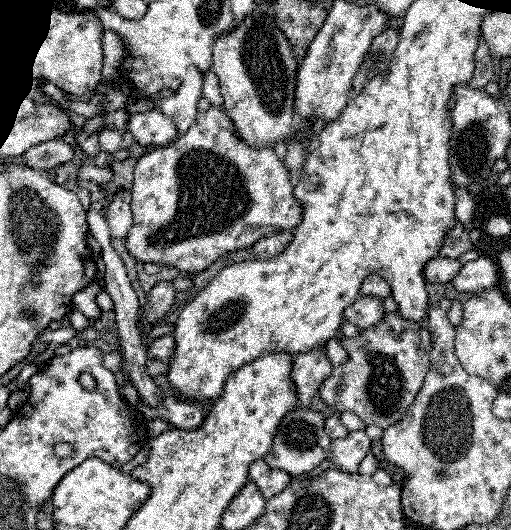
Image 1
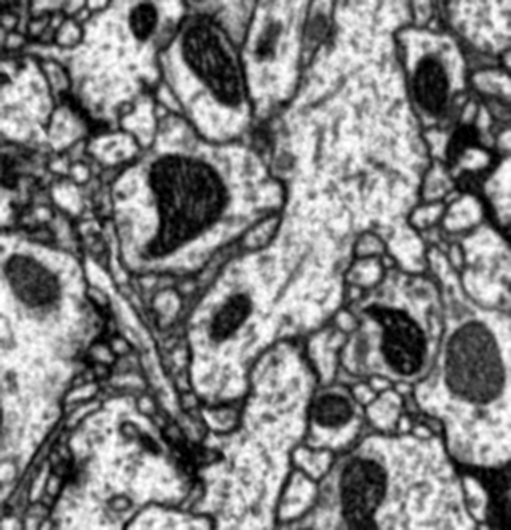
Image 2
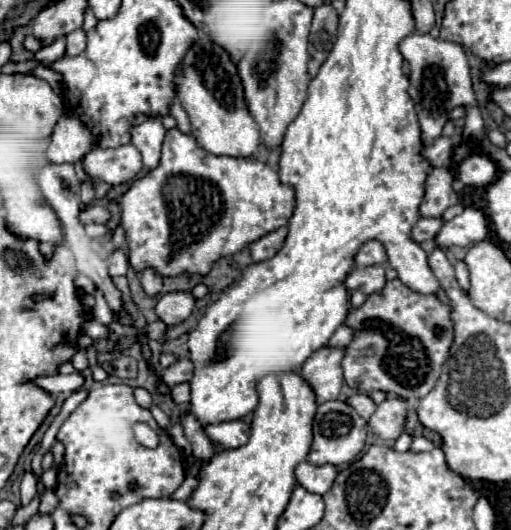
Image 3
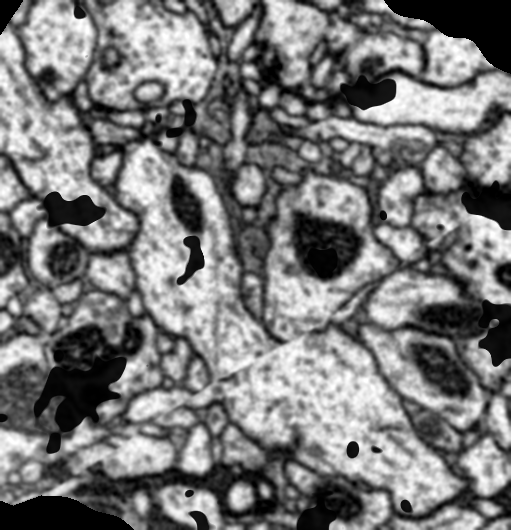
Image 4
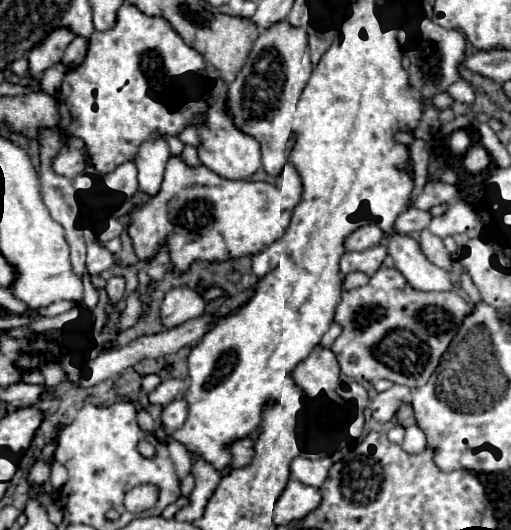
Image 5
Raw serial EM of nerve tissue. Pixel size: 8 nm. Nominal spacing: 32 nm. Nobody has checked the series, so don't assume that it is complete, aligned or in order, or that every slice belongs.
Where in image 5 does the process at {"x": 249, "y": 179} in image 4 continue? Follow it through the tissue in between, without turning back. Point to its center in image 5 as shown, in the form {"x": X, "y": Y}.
{"x": 180, "y": 304}

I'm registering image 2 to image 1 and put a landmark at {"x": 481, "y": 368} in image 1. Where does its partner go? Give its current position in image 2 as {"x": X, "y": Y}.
{"x": 493, "y": 300}

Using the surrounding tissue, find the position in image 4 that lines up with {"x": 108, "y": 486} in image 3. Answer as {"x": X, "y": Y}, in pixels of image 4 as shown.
{"x": 124, "y": 34}

